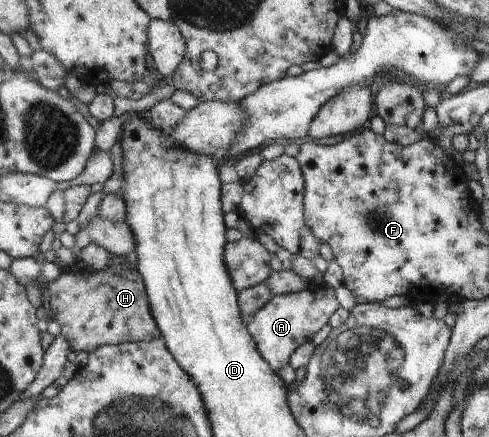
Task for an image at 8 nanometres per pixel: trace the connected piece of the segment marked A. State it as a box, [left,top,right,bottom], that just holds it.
[247,284,339,370]

